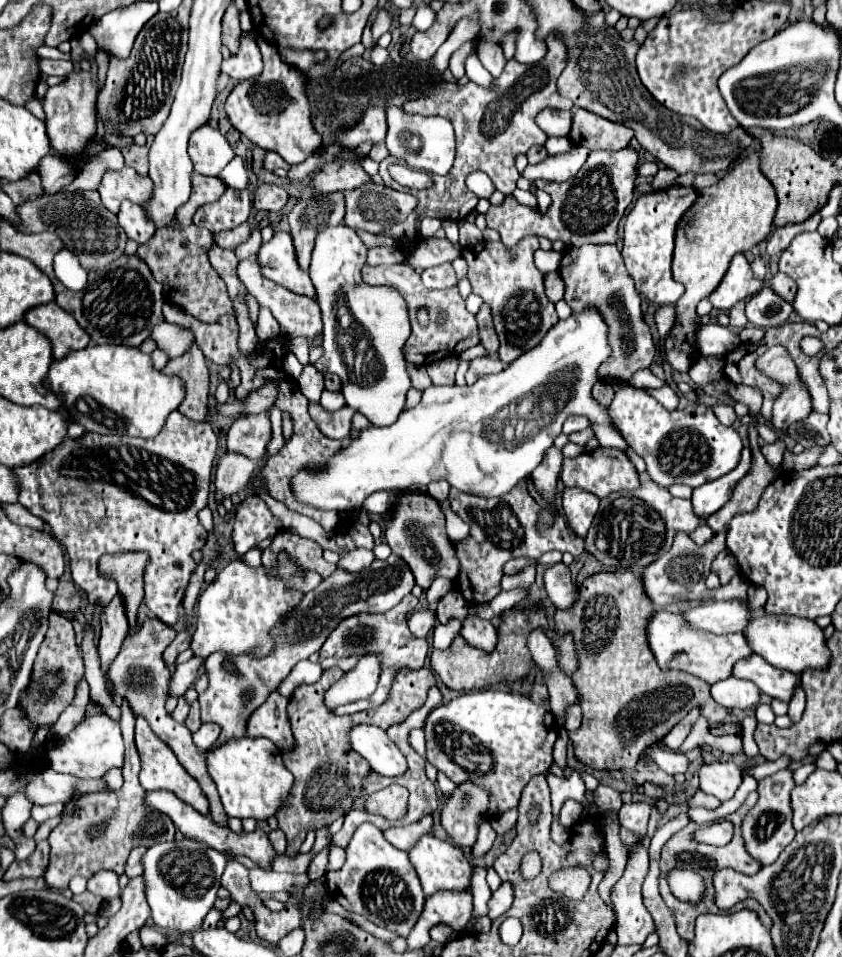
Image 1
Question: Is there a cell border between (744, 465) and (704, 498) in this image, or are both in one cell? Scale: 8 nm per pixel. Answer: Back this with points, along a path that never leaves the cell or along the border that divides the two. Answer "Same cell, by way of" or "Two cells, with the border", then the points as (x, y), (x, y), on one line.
Same cell, by way of (713, 496)

